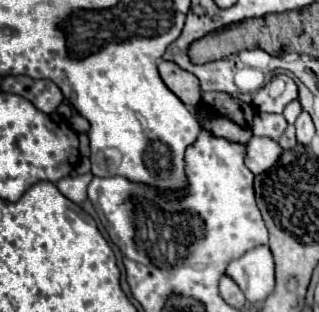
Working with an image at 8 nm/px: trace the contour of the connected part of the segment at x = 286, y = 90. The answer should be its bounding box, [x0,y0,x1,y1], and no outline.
[252,75,298,113]

